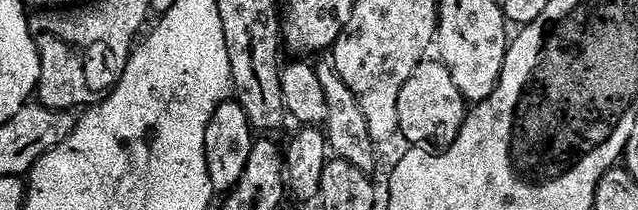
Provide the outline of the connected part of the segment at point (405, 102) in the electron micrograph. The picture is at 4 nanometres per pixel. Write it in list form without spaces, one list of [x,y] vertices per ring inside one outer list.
[[[426,59],[415,67],[411,79],[399,91],[399,133],[413,147],[448,147],[455,143],[467,116],[465,96],[455,85],[451,71],[440,60]]]

